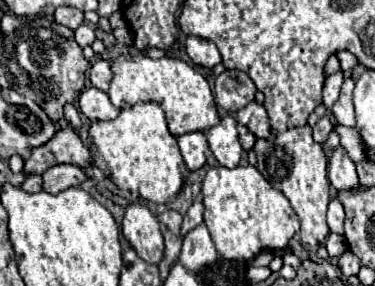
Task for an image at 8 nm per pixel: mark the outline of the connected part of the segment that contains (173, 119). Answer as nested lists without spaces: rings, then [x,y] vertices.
[[[132,52],[126,56],[118,56],[112,62],[112,72],[114,78],[108,90],[112,104],[116,108],[128,108],[138,102],[156,102],[164,110],[170,134],[174,136],[182,136],[188,132],[204,132],[220,122],[216,102],[206,78],[182,60],[176,58],[152,60],[142,52]]]

